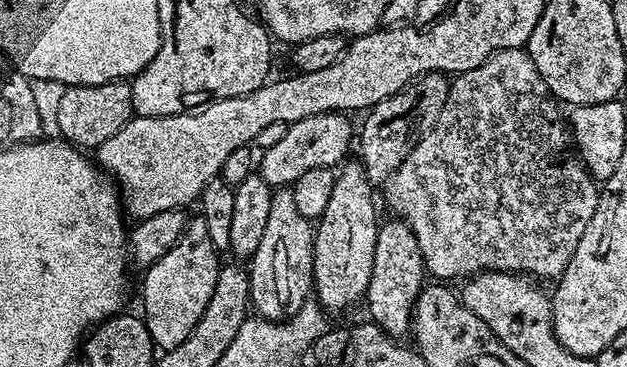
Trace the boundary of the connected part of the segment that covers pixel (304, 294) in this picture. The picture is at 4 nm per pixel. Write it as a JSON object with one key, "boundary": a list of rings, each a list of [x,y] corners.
{"boundary":[[[275,188],[260,247],[256,247],[248,259],[250,303],[257,316],[268,321],[284,321],[298,314],[311,300],[314,289],[314,234],[311,218],[300,215],[296,207],[293,188]]]}

